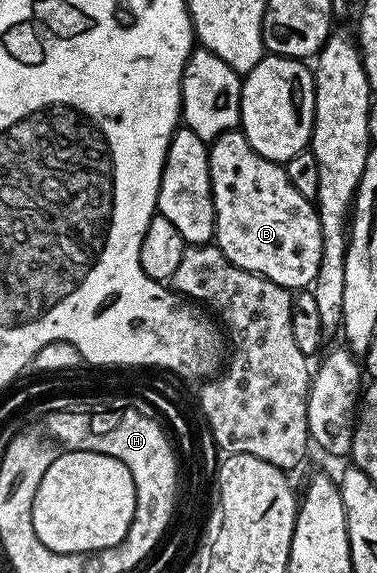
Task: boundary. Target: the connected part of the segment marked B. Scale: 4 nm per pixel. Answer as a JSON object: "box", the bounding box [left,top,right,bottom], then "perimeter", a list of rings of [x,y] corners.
{"box":[209,131,323,291],"perimeter":[[[234,131],[215,138],[209,145],[209,174],[213,188],[215,207],[215,244],[235,267],[258,273],[290,291],[301,291],[312,286],[319,271],[319,259],[323,251],[321,228],[314,202],[299,195],[291,187],[291,179],[285,174],[284,164],[259,155],[247,143],[244,133]]]}

